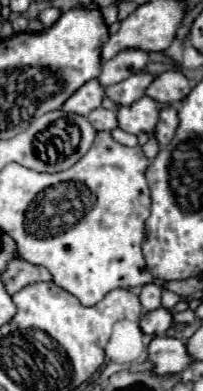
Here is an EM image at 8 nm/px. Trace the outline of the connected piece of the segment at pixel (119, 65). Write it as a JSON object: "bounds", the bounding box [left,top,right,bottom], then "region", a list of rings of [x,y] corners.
{"bounds":[97,49,147,87],"region":[[[127,49],[127,51],[121,51],[117,57],[113,57],[111,61],[103,63],[101,75],[97,79],[103,87],[109,87],[113,83],[121,83],[129,79],[129,75],[135,75],[145,65],[147,65],[147,53],[139,49]]]}

